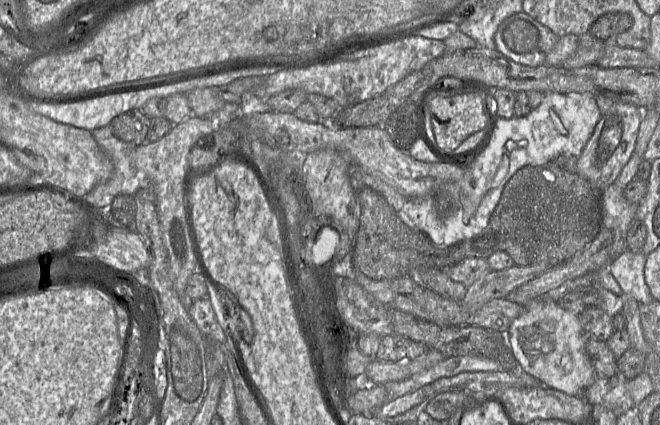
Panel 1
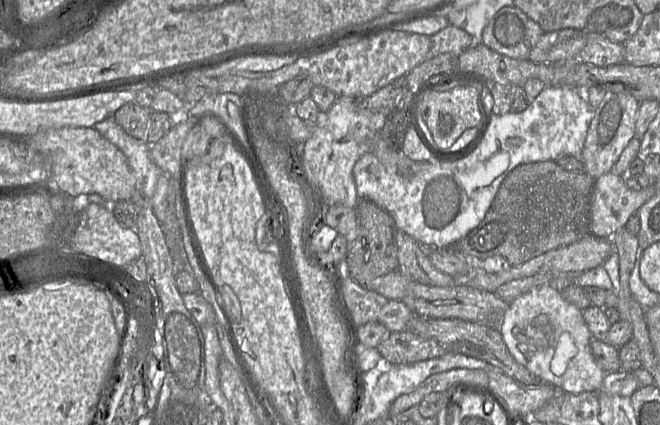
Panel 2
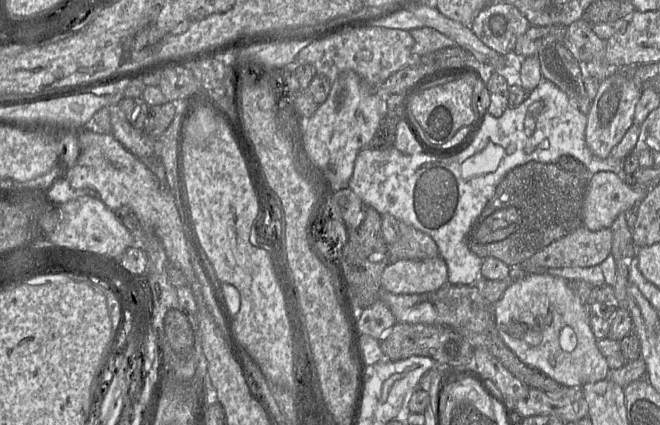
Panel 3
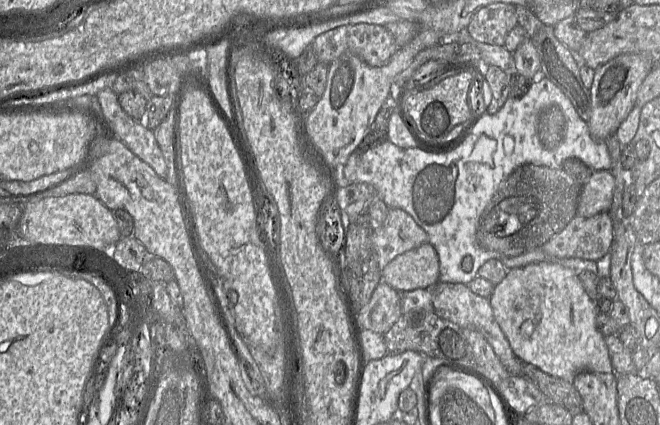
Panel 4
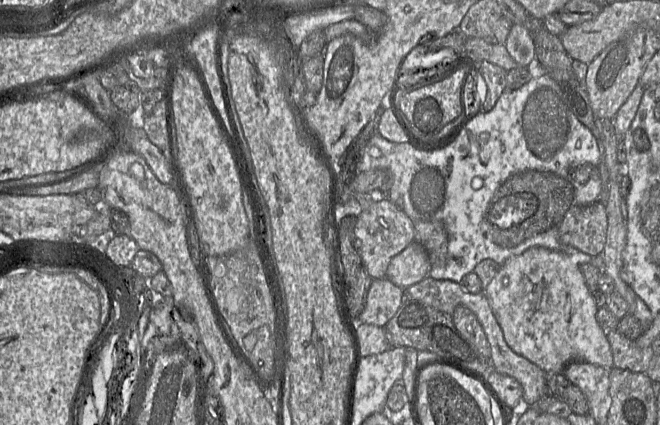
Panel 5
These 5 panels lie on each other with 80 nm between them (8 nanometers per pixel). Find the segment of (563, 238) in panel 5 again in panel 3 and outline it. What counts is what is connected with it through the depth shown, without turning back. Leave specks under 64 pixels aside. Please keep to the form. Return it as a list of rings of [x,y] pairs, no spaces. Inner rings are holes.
[[[584,225],[570,234],[552,242],[541,249],[521,266],[526,267],[522,275],[546,274],[549,268],[590,267],[600,265],[611,253],[613,234],[611,228],[591,231]]]

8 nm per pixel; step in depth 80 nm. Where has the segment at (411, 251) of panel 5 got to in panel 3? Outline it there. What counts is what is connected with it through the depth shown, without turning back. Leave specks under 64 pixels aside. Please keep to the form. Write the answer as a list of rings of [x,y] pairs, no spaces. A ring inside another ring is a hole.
[[[441,256],[426,260],[402,259],[386,266],[380,287],[393,294],[429,293],[447,284],[447,273]]]

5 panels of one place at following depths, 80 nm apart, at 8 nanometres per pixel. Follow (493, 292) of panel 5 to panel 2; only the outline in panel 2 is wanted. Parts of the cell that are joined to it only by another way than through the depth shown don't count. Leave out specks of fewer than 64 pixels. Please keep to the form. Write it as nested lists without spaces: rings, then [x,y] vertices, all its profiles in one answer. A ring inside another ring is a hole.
[[[554,285],[541,286],[510,302],[498,331],[513,358],[542,383],[571,394],[599,392],[605,373],[591,353],[592,336],[583,319],[583,312],[567,302]]]

